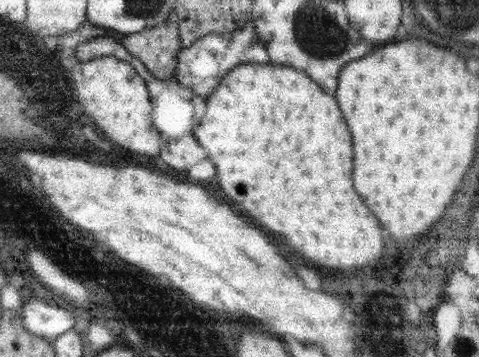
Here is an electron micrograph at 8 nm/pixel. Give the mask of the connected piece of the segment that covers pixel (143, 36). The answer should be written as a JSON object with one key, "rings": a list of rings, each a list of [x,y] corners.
{"rings":[[[173,18],[138,33],[115,34],[114,37],[129,53],[141,59],[158,79],[167,80],[175,76],[178,52],[182,46],[178,26]]]}

